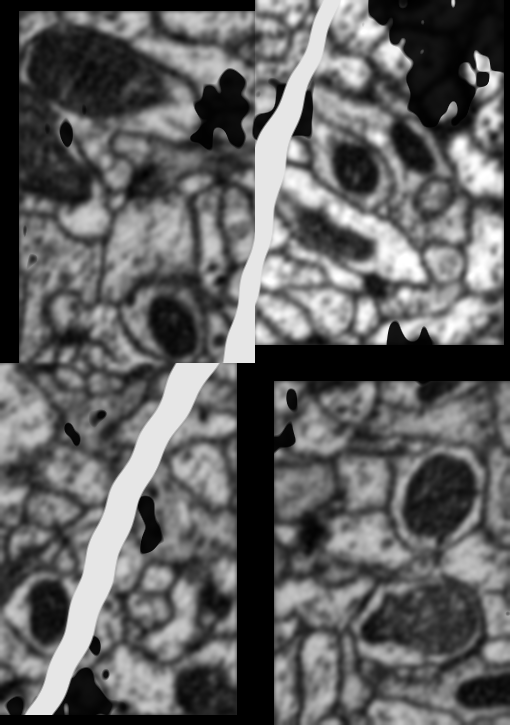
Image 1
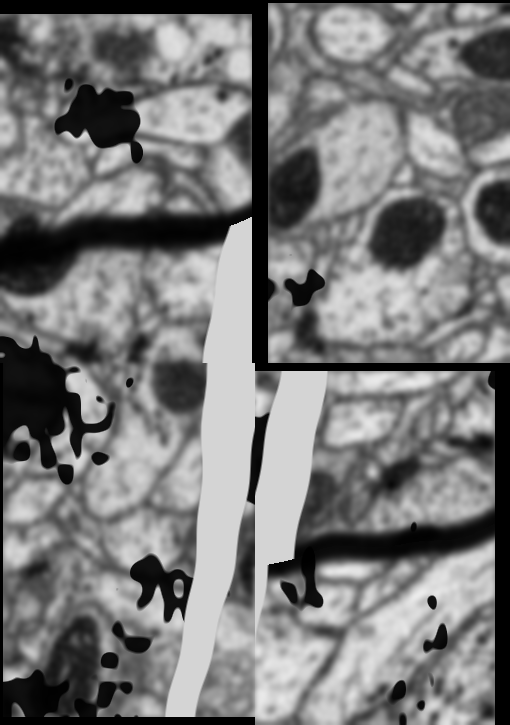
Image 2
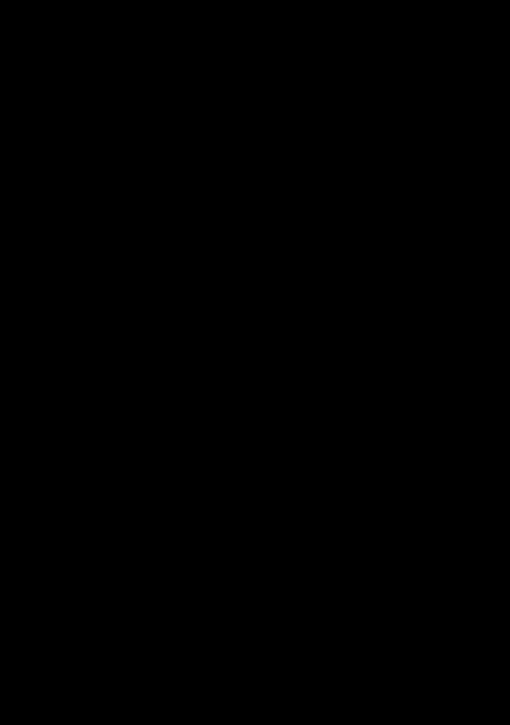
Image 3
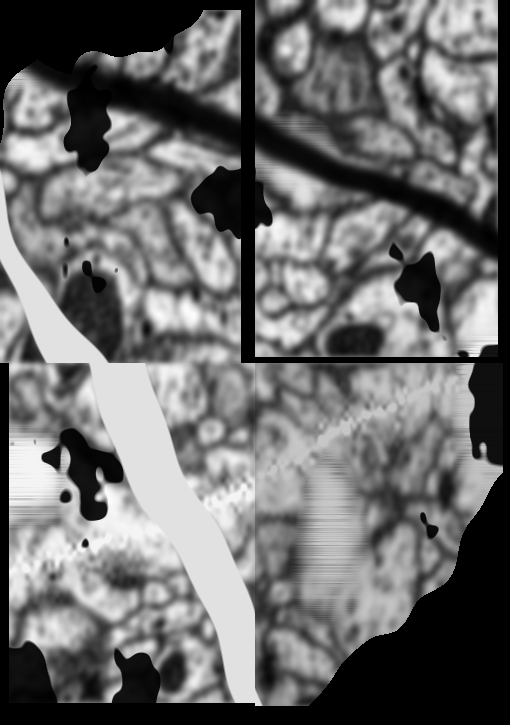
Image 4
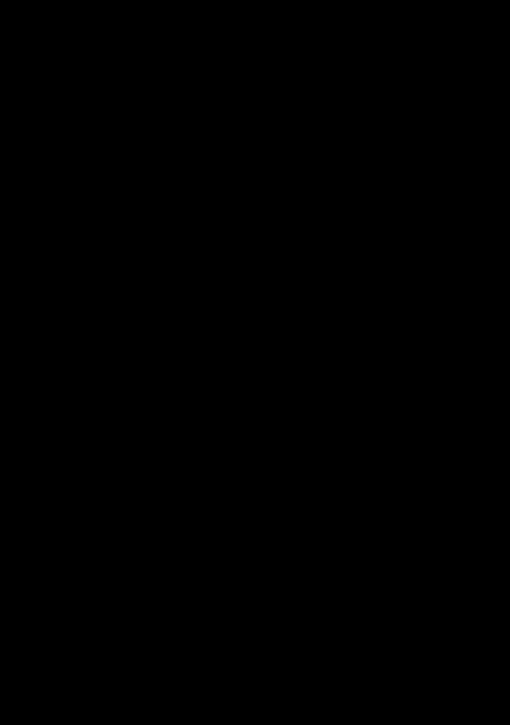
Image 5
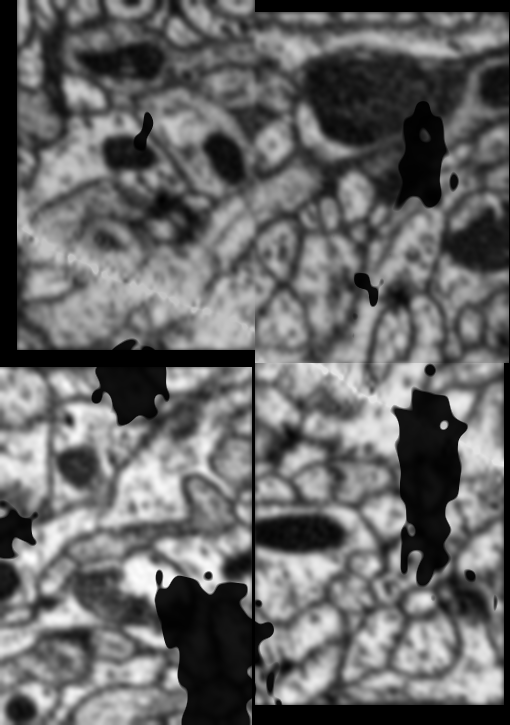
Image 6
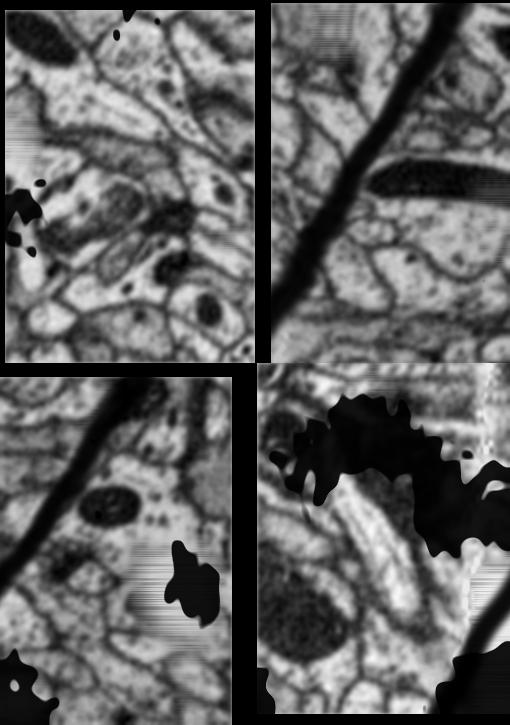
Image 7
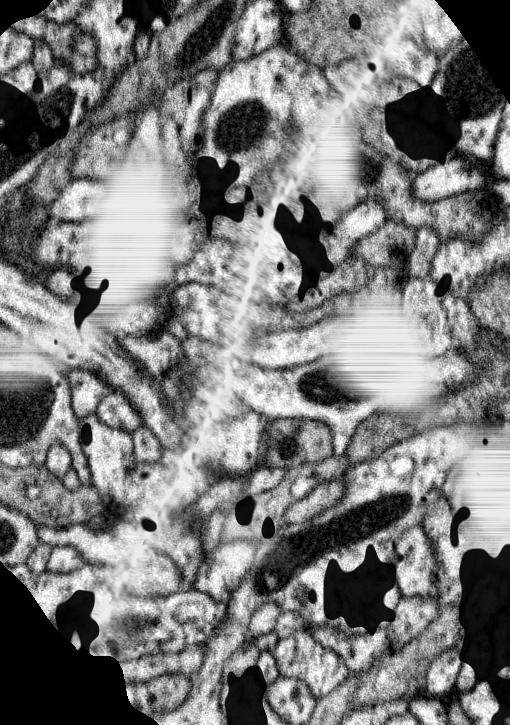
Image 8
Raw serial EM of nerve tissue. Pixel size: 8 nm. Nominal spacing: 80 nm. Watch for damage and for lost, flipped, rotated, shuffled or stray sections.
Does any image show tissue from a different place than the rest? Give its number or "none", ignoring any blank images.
2

